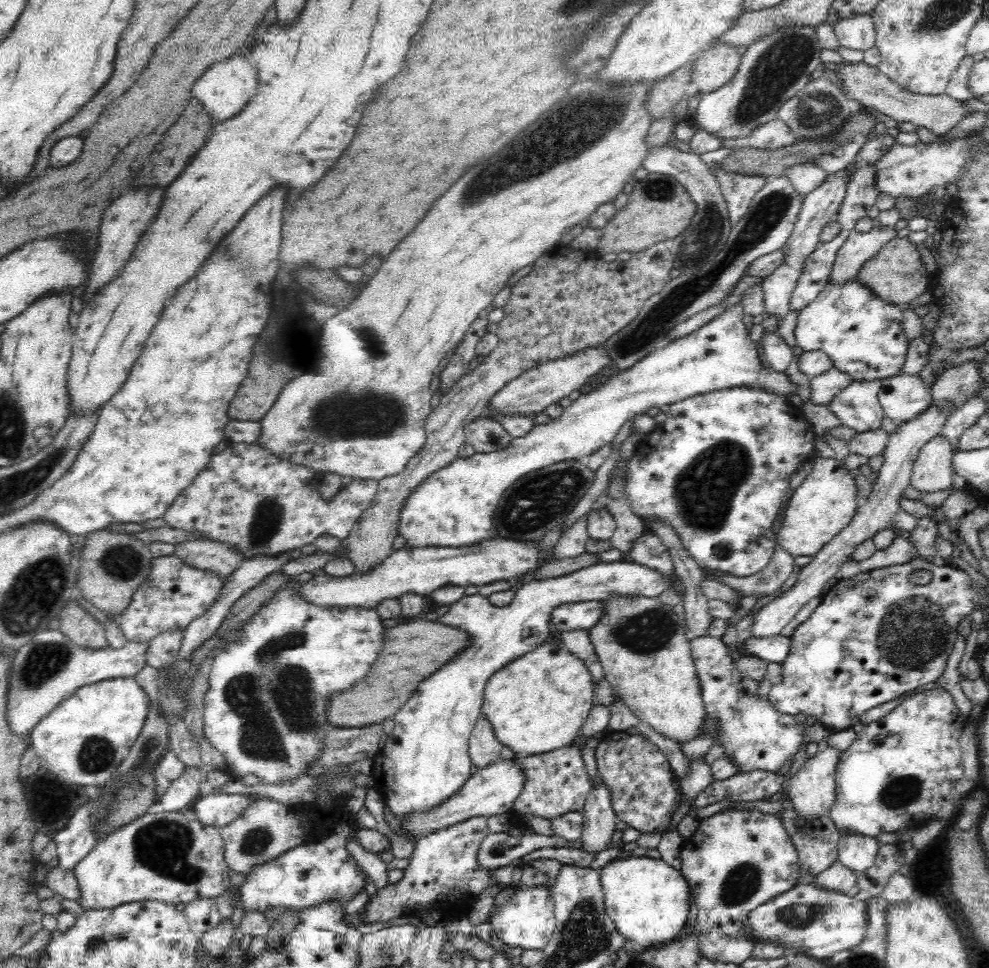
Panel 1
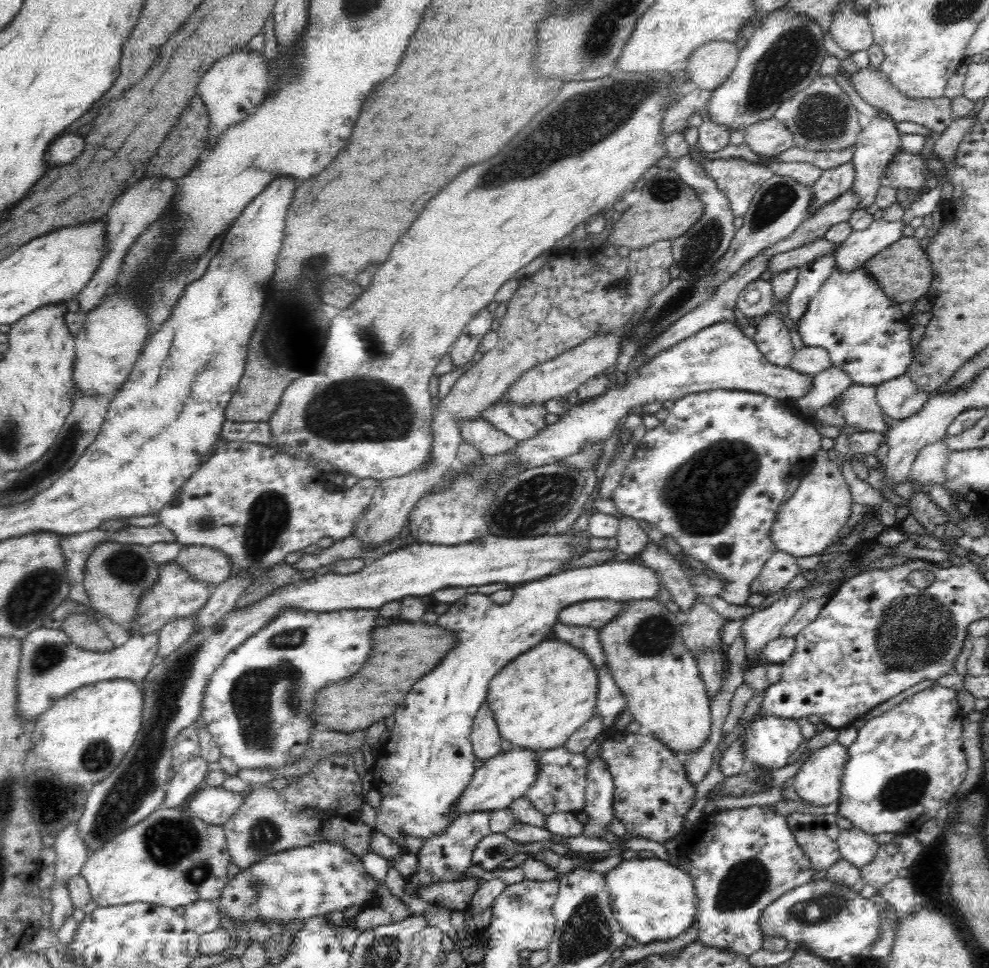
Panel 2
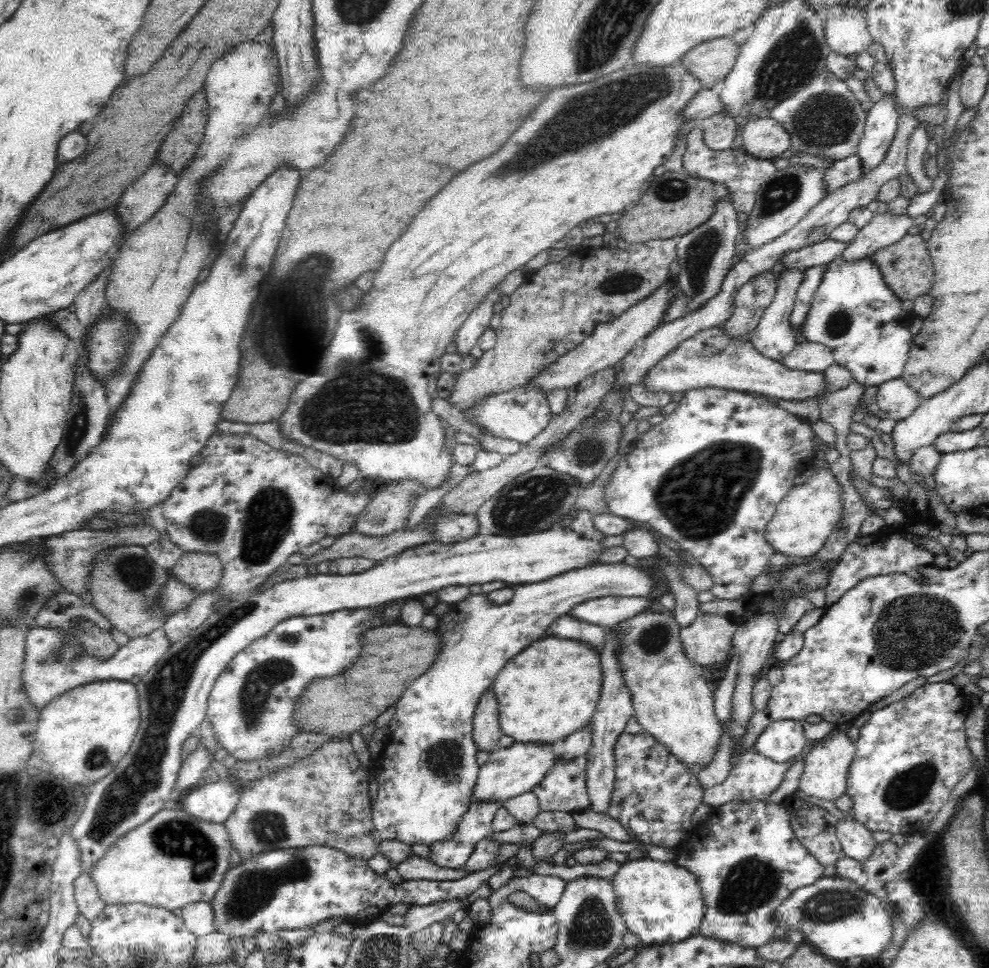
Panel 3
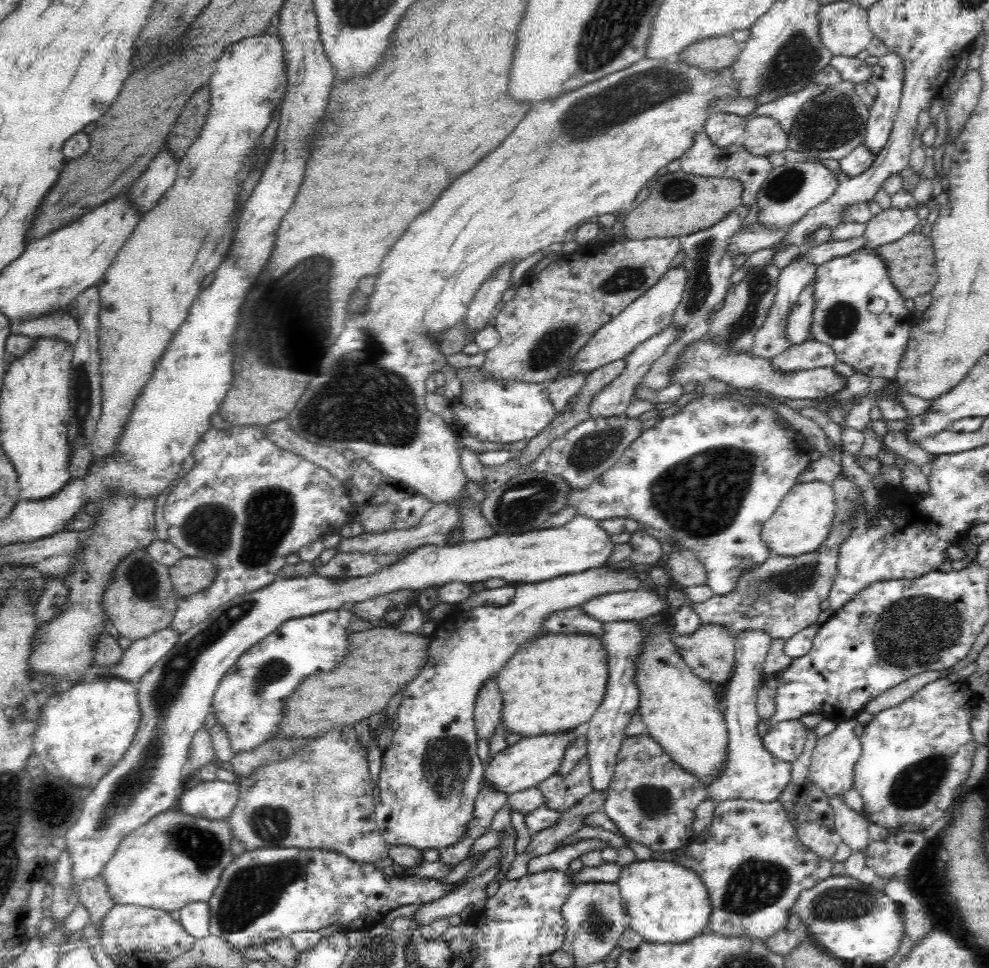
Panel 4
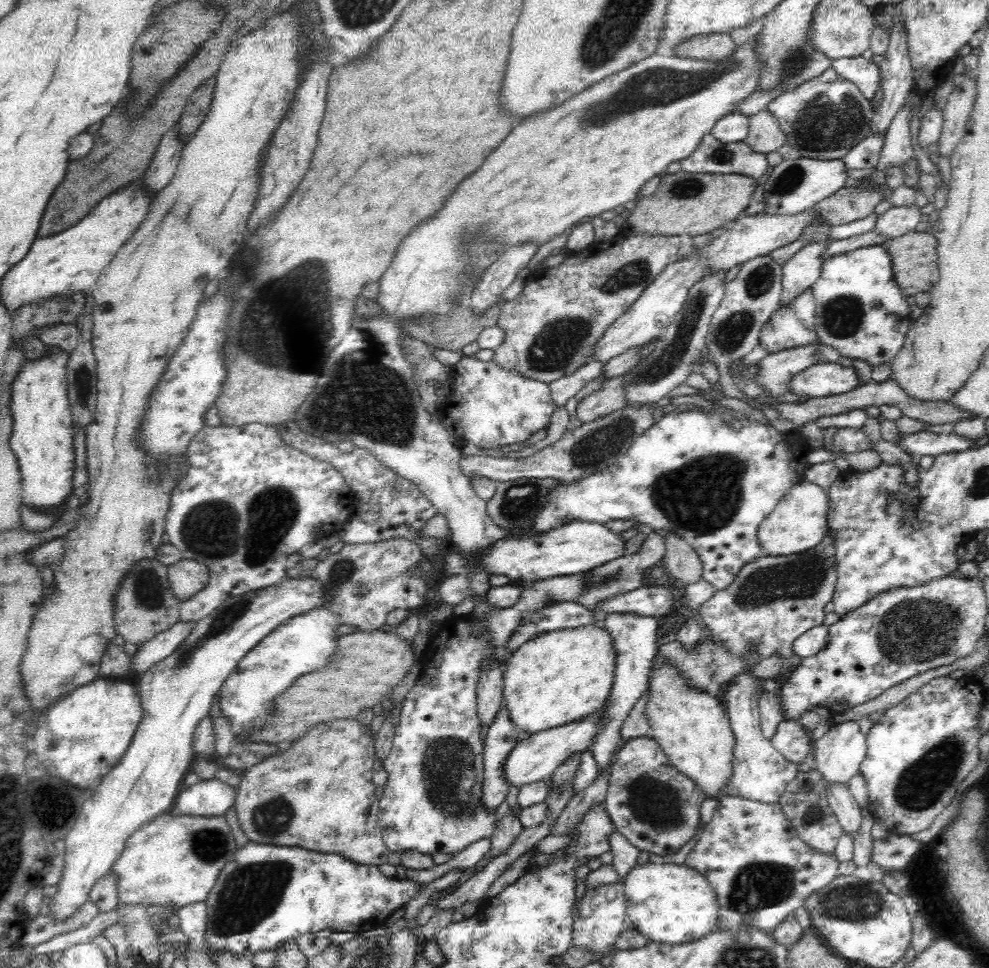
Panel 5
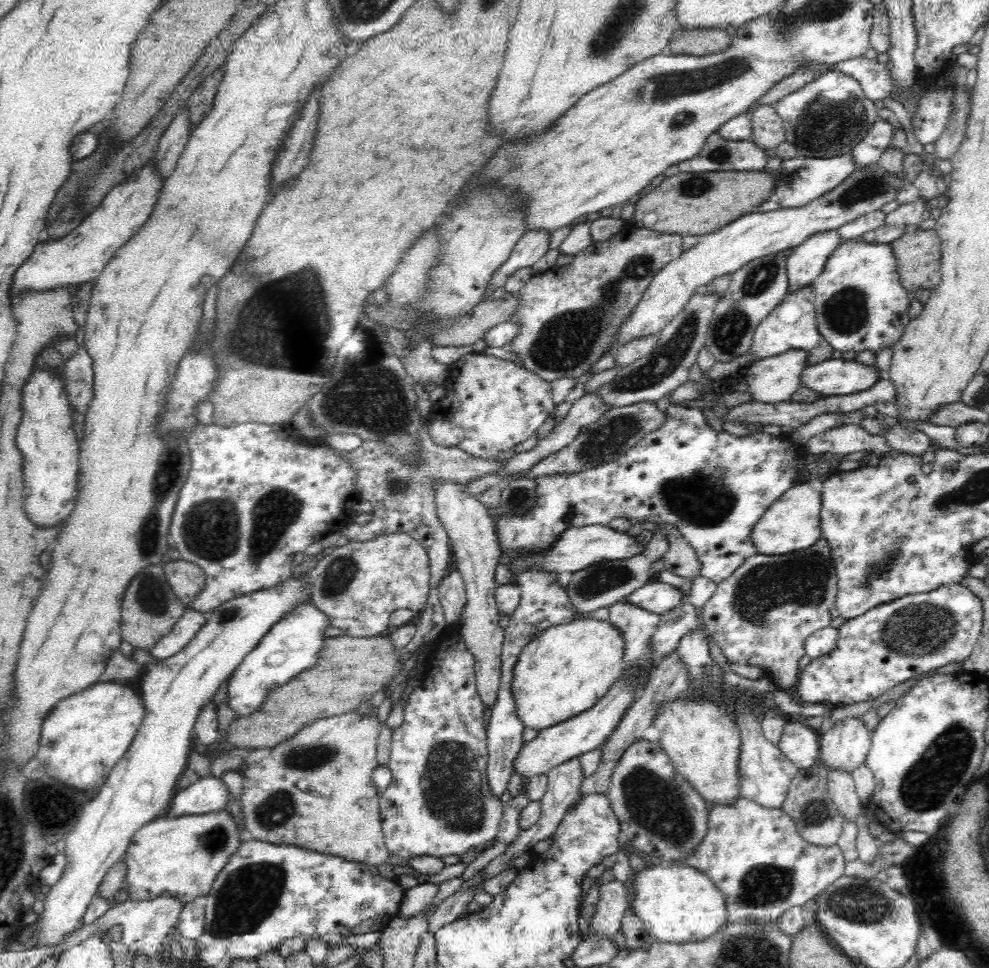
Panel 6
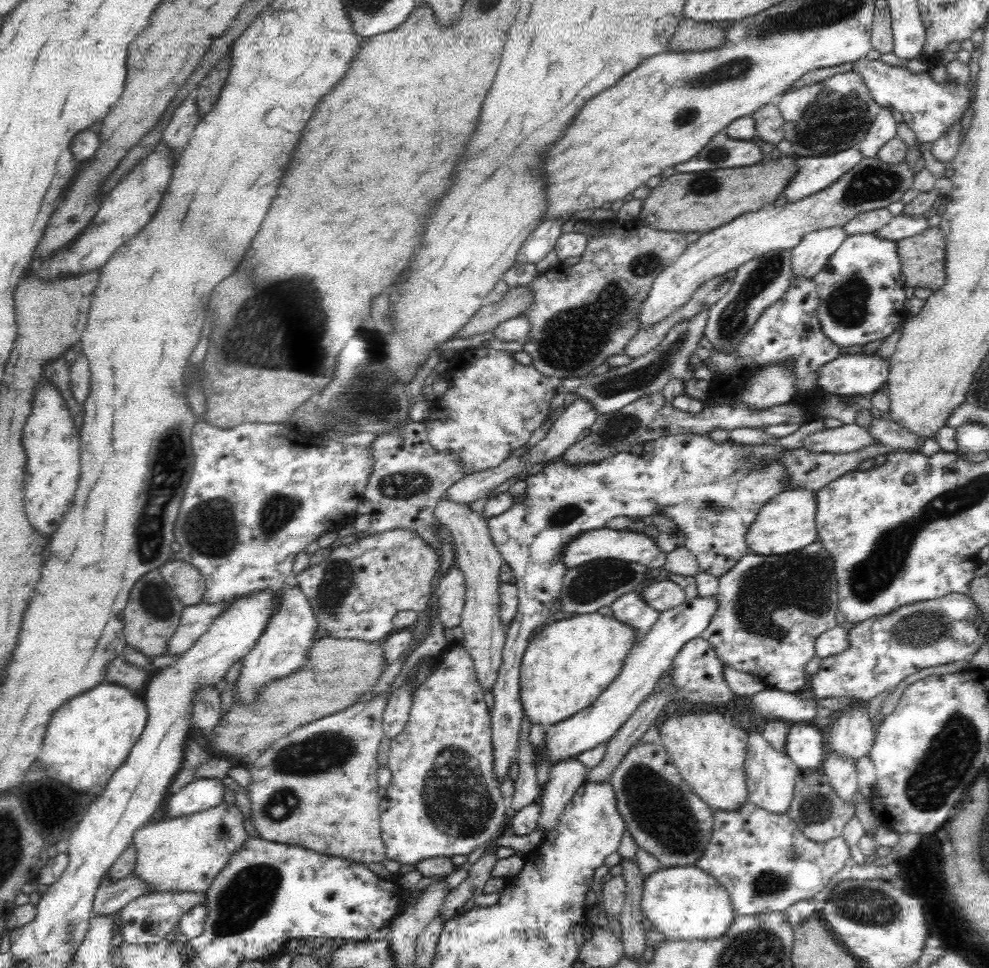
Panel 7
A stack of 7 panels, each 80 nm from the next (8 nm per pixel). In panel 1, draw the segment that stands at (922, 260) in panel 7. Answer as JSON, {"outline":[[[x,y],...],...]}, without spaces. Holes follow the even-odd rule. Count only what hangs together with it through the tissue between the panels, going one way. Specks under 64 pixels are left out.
{"outline":[[[894,237],[888,240],[870,260],[867,260],[855,279],[858,283],[870,289],[882,301],[899,306],[910,303],[928,289],[930,274],[924,269],[920,261],[920,253],[916,251],[916,244],[907,237]]]}

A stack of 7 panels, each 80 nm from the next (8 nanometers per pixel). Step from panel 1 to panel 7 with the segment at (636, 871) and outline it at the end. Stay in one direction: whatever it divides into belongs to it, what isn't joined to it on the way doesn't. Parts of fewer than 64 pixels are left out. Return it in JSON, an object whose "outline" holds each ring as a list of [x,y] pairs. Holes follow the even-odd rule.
{"outline":[[[694,865],[661,867],[643,876],[640,913],[666,941],[718,938],[728,930],[734,918],[726,889]]]}

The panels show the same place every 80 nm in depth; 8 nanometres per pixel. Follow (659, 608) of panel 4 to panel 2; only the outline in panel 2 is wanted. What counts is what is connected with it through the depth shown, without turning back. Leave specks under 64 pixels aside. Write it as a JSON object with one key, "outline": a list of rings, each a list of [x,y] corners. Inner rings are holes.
{"outline":[[[589,600],[562,608],[556,622],[566,626],[588,626],[595,629],[604,626],[618,612],[622,612],[622,601]]]}

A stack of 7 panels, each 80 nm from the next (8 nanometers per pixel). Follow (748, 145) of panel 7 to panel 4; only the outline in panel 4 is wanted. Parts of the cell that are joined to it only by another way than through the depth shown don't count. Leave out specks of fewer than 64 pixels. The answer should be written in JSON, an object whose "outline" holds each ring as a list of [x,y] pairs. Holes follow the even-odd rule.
{"outline":[[[698,128],[698,132],[692,138],[692,146],[679,159],[681,160],[681,172],[685,174],[698,177],[724,178],[737,182],[742,187],[740,206],[744,208],[750,208],[756,202],[758,191],[774,170],[772,163],[768,161],[768,157],[753,155],[743,147],[740,141],[726,148],[712,145],[712,141],[706,137],[706,131],[703,128]]]}

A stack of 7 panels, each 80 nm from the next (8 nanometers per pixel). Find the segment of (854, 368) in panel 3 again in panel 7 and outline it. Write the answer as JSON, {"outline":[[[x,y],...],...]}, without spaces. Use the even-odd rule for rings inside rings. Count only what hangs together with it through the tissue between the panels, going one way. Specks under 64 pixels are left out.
{"outline":[[[874,233],[847,236],[830,255],[822,270],[813,276],[812,282],[818,293],[816,314],[820,329],[838,348],[863,347],[871,342],[885,341],[896,329],[904,326],[909,318],[904,308],[906,287],[900,272],[896,243],[876,237]]]}

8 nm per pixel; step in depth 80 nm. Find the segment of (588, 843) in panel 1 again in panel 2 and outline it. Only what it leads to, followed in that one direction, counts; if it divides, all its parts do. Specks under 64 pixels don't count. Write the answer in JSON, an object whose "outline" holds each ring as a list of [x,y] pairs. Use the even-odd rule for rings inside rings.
{"outline":[[[596,757],[587,768],[588,788],[585,804],[580,812],[586,813],[582,835],[596,840],[604,839],[615,819],[613,811],[615,786],[606,763]]]}

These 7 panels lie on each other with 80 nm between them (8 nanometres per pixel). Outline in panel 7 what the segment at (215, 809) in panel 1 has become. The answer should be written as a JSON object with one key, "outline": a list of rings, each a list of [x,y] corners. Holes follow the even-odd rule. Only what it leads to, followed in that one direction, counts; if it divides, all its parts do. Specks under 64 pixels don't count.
{"outline":[[[199,778],[184,786],[180,792],[171,793],[166,802],[164,816],[178,818],[216,808],[223,803],[225,787],[222,779]]]}

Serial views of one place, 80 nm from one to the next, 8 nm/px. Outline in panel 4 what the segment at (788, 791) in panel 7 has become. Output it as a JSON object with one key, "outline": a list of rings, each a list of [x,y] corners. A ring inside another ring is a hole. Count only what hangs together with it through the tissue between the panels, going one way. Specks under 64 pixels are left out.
{"outline":[[[744,630],[736,634],[732,676],[727,683],[724,722],[728,731],[727,763],[724,774],[707,785],[707,799],[712,802],[726,799],[746,799],[772,802],[779,798],[790,780],[791,762],[778,762],[774,755],[762,748],[762,737],[756,733],[759,714],[756,708],[758,688],[765,682],[763,664],[767,659],[772,637],[765,630]]]}

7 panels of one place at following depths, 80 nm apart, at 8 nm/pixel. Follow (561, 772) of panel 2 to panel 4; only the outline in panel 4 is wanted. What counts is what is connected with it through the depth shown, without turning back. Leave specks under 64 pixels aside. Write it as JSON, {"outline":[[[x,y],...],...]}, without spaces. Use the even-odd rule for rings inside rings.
{"outline":[[[584,755],[568,774],[556,772],[538,783],[535,787],[544,797],[542,805],[561,813],[581,803],[591,792],[588,770],[587,755]]]}

